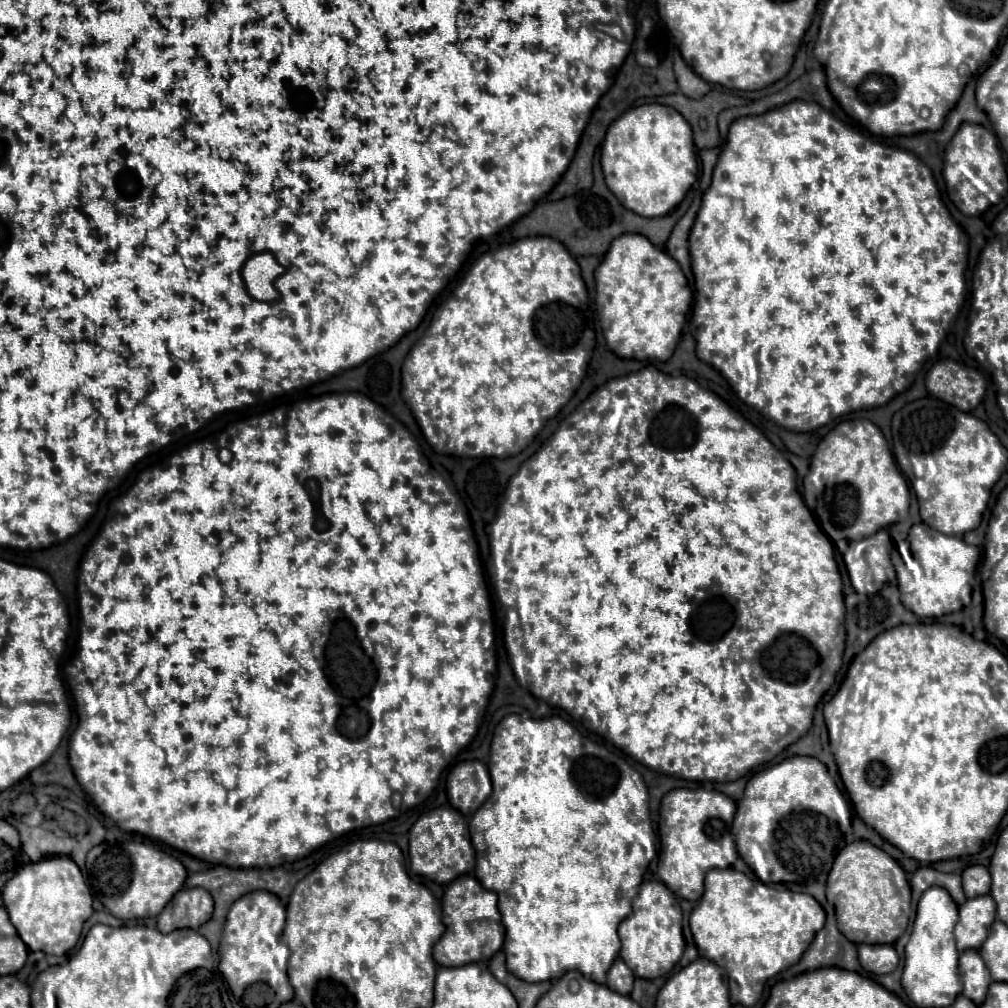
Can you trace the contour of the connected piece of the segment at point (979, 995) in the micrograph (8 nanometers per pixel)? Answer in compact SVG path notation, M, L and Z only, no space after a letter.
M963 951L959 957L959 973L963 981L963 995L971 999L975 1005L981 1005L985 1001L987 987L991 983L989 971L985 969L985 963L981 961L979 951Z

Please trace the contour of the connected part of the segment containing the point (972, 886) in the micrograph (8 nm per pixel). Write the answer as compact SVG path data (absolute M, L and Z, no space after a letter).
M971 865L963 871L963 891L967 899L985 895L989 893L989 889L991 889L991 877L989 877L987 867Z

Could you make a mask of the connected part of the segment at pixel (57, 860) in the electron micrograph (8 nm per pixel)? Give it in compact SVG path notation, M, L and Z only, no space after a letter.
M49 857L37 863L23 865L21 873L17 873L13 879L5 883L5 889L1 891L1 895L5 901L5 909L9 913L9 919L15 925L19 937L25 941L25 945L31 951L43 951L49 955L65 955L67 951L71 951L81 937L83 923L93 914L91 889L82 872L79 871L79 867L75 865L75 861L69 857Z

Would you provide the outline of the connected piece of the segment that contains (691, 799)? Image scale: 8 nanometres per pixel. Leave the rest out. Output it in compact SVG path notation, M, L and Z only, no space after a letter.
M673 789L661 801L659 877L681 899L699 901L709 869L727 869L737 859L731 825L735 801L715 789Z

